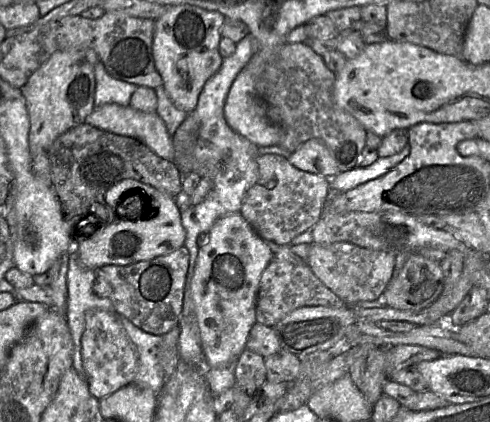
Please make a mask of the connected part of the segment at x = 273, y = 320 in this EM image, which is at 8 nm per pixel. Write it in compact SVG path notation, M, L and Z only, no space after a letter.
M273 259L263 271L256 299L256 321L274 326L292 310L303 306L342 307L344 301L328 289L309 265Z

